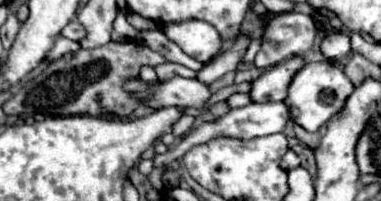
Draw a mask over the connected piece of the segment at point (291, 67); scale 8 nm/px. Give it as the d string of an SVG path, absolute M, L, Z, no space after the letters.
M295 55L291 59L287 59L285 63L273 65L269 67L257 81L253 81L253 89L251 89L251 97L255 103L263 103L263 101L283 101L287 97L287 89L289 83L293 79L293 75L305 65L301 55Z

